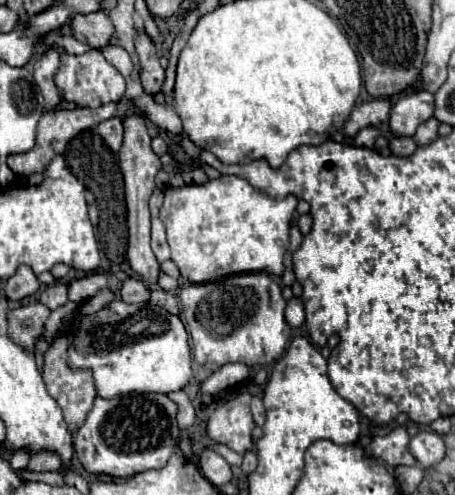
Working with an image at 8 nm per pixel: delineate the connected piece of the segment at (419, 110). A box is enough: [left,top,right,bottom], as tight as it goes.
[389,90,433,136]

